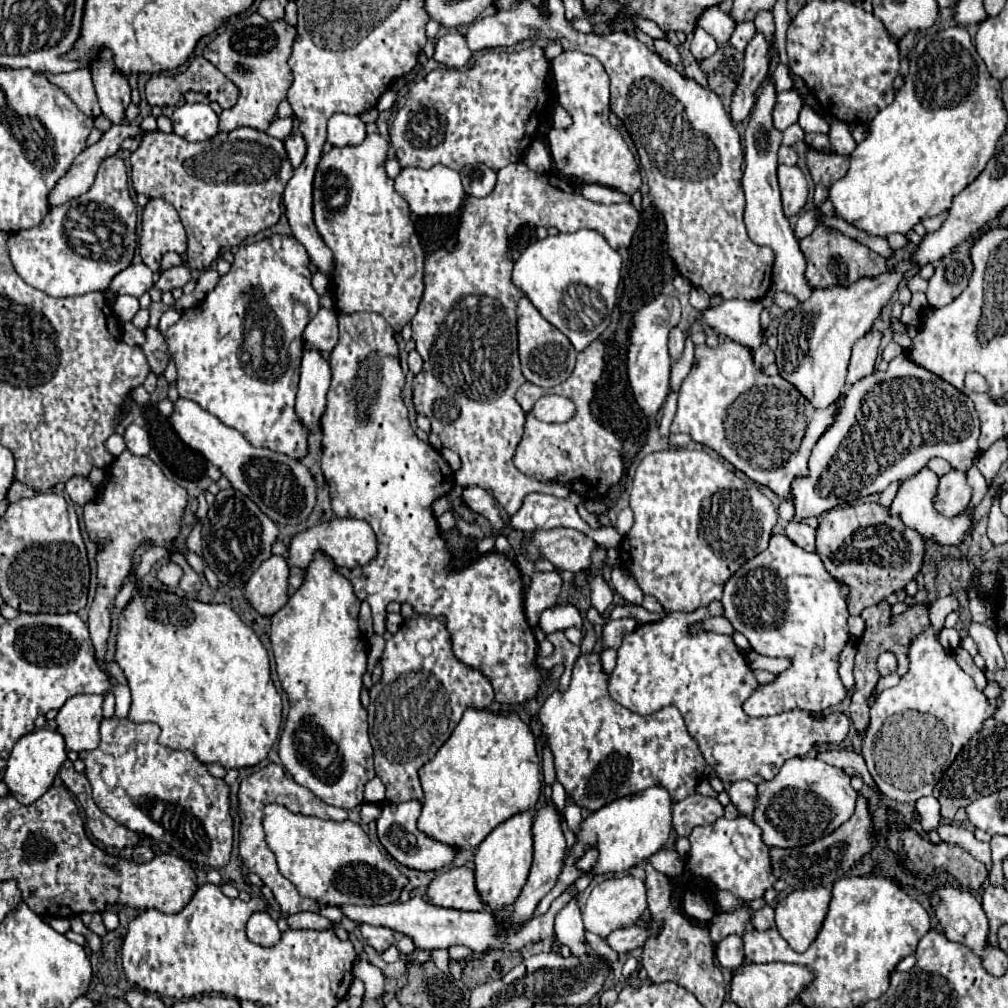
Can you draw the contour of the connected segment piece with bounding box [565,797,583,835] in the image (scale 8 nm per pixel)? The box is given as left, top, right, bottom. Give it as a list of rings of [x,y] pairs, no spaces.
[[[567,797],[567,807],[565,807],[565,819],[567,819],[571,833],[577,835],[577,825],[581,825],[583,815],[581,815],[581,809],[569,801],[569,797]]]

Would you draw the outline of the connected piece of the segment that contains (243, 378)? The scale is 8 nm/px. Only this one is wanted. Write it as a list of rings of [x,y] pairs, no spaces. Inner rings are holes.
[[[273,235],[253,245],[241,245],[235,253],[235,261],[229,273],[219,279],[217,287],[207,293],[201,305],[183,311],[181,319],[165,333],[165,341],[169,345],[169,351],[173,351],[179,373],[179,397],[197,401],[201,409],[215,415],[227,427],[237,429],[251,445],[267,447],[293,459],[303,459],[309,453],[309,431],[305,429],[305,425],[301,425],[295,413],[295,393],[303,355],[303,331],[319,311],[319,295],[311,287],[311,271],[307,265],[309,255],[295,237]],[[255,309],[261,309],[261,335],[251,333]],[[267,349],[269,353],[277,349],[277,359],[263,359],[263,351]]]

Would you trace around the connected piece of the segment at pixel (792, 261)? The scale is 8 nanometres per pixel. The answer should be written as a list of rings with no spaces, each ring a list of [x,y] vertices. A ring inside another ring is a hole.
[[[773,81],[765,85],[755,111],[751,115],[751,121],[745,129],[745,173],[743,173],[743,193],[747,199],[745,207],[745,225],[751,241],[757,245],[767,245],[775,253],[775,265],[773,265],[773,289],[785,291],[797,301],[807,301],[813,293],[813,287],[809,285],[805,277],[807,261],[801,253],[799,241],[783,215],[781,209],[781,197],[779,197],[779,185],[777,185],[777,149],[781,145],[781,133],[771,123],[771,111],[775,105],[775,87]]]

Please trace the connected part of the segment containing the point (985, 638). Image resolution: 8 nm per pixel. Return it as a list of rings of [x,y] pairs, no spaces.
[[[971,621],[969,637],[973,637],[973,641],[977,643],[979,655],[985,659],[985,665],[989,669],[1001,669],[1003,667],[1003,653],[999,649],[999,643],[995,639],[995,631],[991,627]]]

